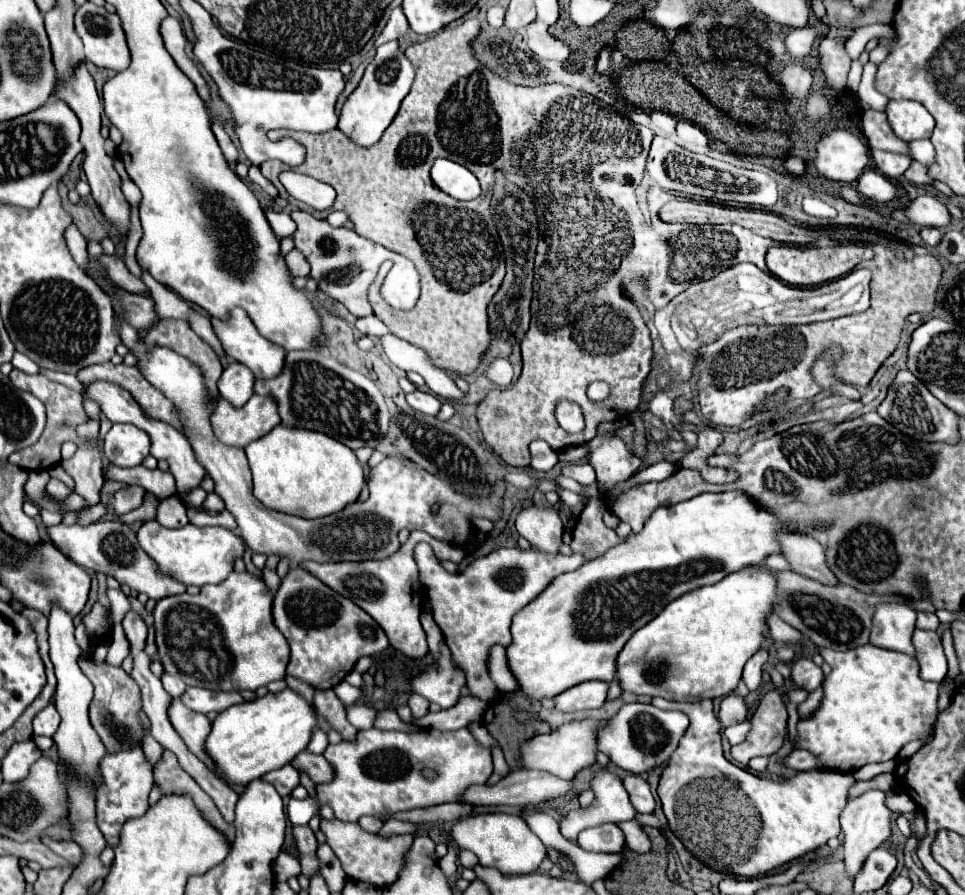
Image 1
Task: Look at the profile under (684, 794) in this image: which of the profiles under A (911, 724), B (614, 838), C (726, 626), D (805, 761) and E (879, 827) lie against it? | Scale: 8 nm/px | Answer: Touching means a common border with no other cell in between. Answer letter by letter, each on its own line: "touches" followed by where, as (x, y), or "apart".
A: touches (836, 770)
B: apart
C: touches (680, 701)
D: touches (809, 769)
E: touches (840, 815)

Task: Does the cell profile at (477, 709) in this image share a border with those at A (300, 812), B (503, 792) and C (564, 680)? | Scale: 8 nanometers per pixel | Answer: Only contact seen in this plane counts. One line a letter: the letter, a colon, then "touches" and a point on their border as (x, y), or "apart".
A: touches (443, 730)
B: apart
C: apart

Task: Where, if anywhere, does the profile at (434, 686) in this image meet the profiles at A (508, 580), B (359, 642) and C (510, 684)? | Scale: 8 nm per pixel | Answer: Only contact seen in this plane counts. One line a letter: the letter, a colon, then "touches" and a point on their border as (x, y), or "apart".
A: touches (454, 663)
B: apart
C: apart

